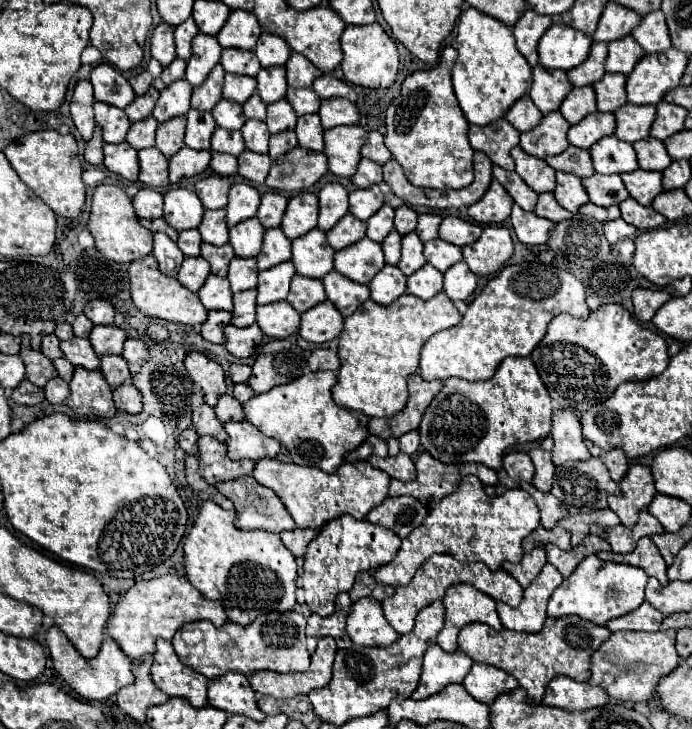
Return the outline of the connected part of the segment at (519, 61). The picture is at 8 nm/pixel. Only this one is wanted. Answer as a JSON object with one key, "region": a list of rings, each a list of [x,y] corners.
{"region":[[[475,8],[463,10],[457,22],[459,56],[453,64],[453,90],[469,124],[485,126],[505,112],[529,90],[531,66],[515,46],[513,32],[507,24],[493,16],[485,16]]]}

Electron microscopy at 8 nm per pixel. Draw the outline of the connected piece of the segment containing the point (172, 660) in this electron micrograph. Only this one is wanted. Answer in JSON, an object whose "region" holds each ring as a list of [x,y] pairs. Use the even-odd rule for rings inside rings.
{"region":[[[157,640],[157,652],[153,658],[155,662],[151,668],[151,676],[159,690],[173,698],[185,698],[195,708],[207,706],[209,680],[205,680],[205,676],[193,672],[191,668],[185,668],[179,662],[169,640]]]}

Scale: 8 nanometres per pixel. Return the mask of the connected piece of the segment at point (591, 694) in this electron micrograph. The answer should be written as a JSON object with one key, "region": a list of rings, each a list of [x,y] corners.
{"region":[[[557,676],[557,680],[551,680],[543,696],[543,704],[571,710],[571,712],[601,708],[607,702],[609,702],[609,696],[605,696],[601,688],[593,688],[591,684],[577,684],[575,680],[569,680],[563,676]]]}

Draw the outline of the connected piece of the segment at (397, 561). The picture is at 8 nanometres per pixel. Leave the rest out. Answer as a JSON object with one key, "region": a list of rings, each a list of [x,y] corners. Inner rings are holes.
{"region":[[[465,476],[457,492],[443,498],[427,516],[427,520],[417,526],[405,540],[397,556],[375,570],[375,580],[383,586],[407,586],[417,568],[433,554],[449,554],[461,562],[483,562],[493,572],[501,570],[503,562],[521,562],[523,548],[521,542],[539,526],[539,510],[535,500],[521,488],[513,488],[503,496],[489,498],[477,476]]]}

